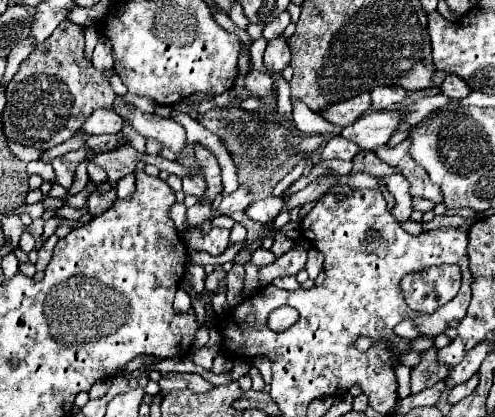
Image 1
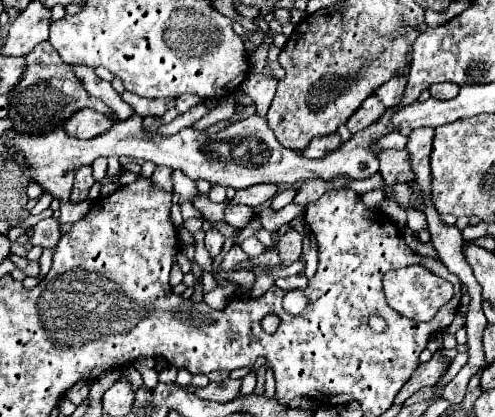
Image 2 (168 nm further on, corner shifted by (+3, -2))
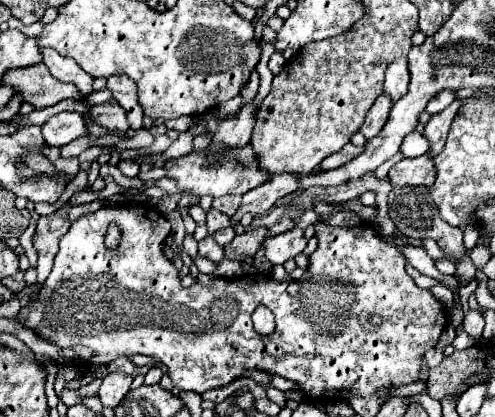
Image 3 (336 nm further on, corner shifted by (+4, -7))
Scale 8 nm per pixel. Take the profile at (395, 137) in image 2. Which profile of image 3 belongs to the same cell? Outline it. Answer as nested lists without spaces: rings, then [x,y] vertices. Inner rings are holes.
[[[414,131],[412,135],[408,135],[402,143],[402,153],[406,153],[406,157],[416,157],[416,155],[424,155],[428,153],[430,149],[430,143],[426,137],[422,137],[418,131]]]

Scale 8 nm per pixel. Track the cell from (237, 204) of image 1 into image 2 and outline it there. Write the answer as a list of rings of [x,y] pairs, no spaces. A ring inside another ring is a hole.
[[[257,184],[257,186],[249,186],[243,190],[237,190],[237,194],[229,200],[229,204],[247,204],[251,208],[257,208],[261,204],[265,204],[269,198],[273,198],[277,192],[275,184]]]

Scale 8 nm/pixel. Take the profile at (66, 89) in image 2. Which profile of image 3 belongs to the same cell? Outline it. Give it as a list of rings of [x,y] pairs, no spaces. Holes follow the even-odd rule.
[[[106,101],[102,105],[94,105],[90,109],[90,117],[106,127],[108,131],[128,131],[130,123],[126,119],[126,111],[116,101]]]

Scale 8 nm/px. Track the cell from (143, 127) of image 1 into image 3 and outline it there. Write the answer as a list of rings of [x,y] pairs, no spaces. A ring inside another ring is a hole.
[[[40,47],[40,53],[42,53],[44,65],[56,79],[60,79],[64,83],[74,83],[78,87],[78,91],[84,95],[92,93],[94,77],[90,77],[86,71],[82,71],[82,67],[74,59],[62,57],[58,51],[54,51],[50,47]]]

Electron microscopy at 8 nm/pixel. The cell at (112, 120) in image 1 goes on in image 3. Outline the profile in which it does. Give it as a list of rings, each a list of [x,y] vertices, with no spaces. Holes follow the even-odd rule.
[[[74,111],[58,113],[42,125],[44,141],[48,145],[56,145],[56,147],[62,147],[62,145],[70,143],[70,141],[82,137],[84,133],[88,133],[86,121],[80,113],[74,113]]]

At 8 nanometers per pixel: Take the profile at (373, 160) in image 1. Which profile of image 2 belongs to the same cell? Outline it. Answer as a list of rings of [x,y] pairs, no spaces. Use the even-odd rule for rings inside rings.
[[[385,150],[377,154],[377,160],[381,164],[381,176],[389,186],[413,180],[413,172],[409,170],[409,156],[405,150]]]

